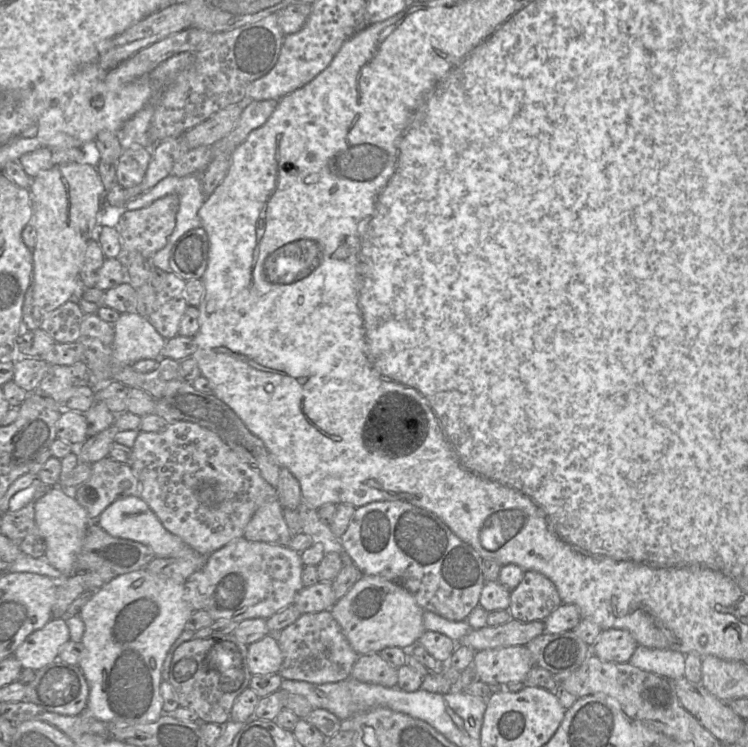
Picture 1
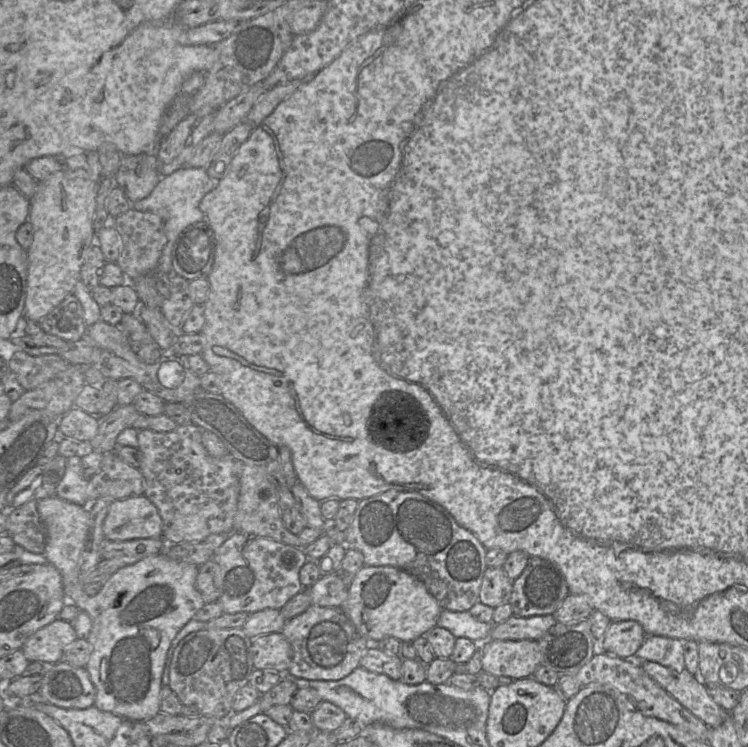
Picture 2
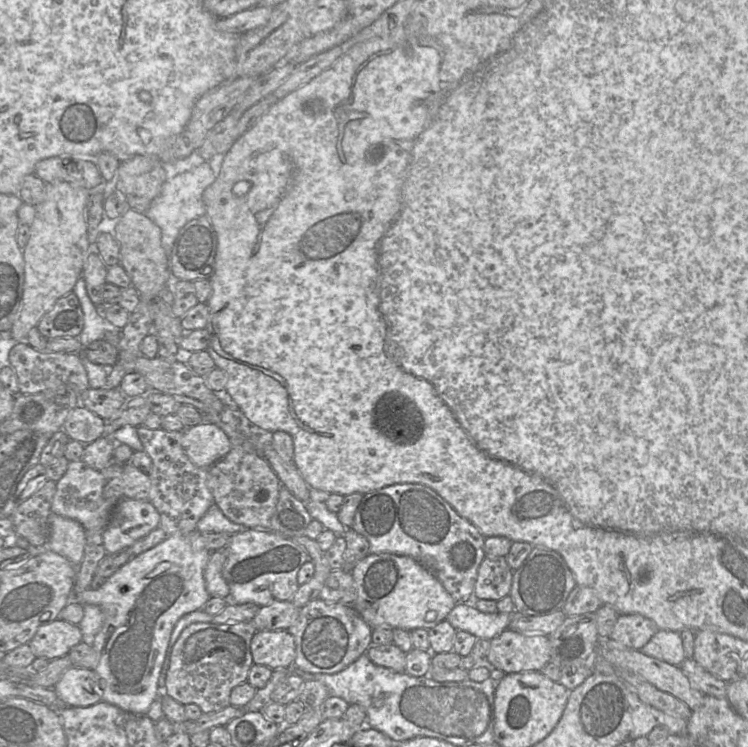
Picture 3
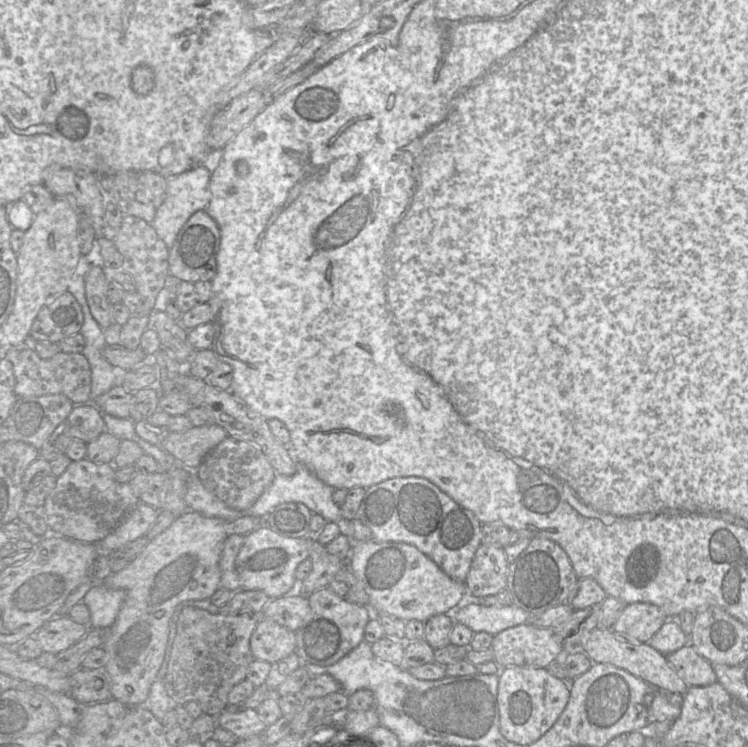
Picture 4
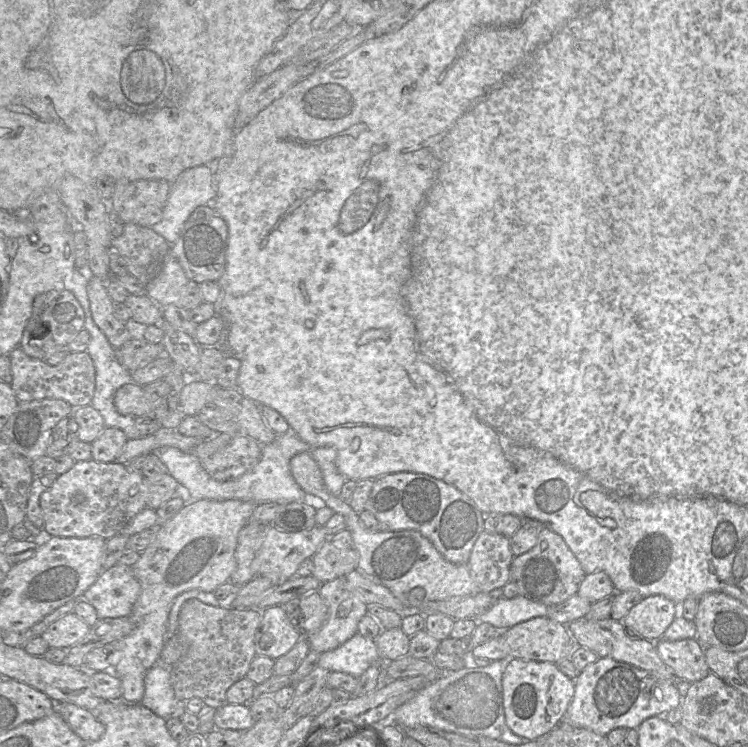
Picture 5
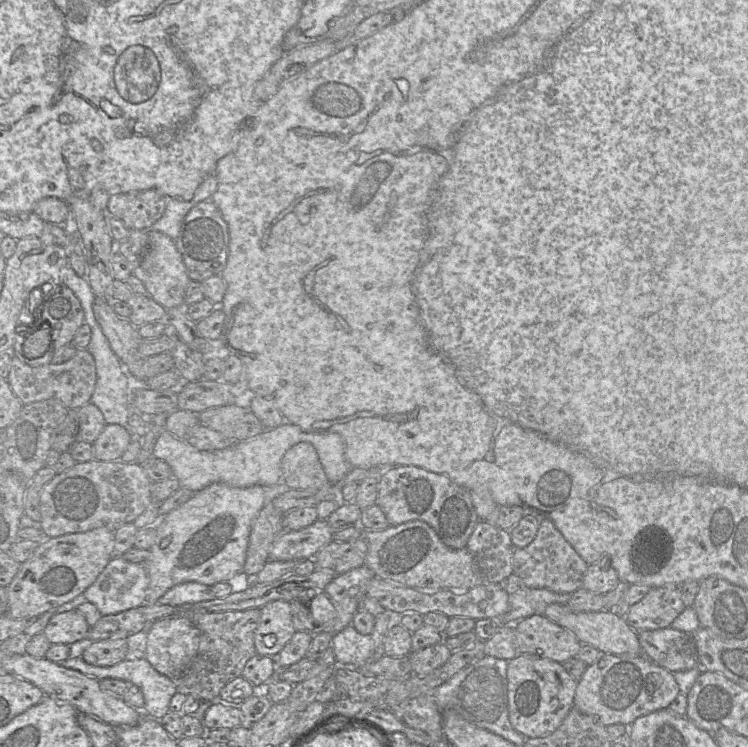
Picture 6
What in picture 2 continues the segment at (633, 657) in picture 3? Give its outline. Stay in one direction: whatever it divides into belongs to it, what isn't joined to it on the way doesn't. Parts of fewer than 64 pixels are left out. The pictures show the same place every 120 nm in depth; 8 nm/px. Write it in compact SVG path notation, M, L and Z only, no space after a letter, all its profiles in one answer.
M638 662L655 682L710 729L719 727L730 715L713 701L697 675L690 674L686 669L678 672L657 662Z

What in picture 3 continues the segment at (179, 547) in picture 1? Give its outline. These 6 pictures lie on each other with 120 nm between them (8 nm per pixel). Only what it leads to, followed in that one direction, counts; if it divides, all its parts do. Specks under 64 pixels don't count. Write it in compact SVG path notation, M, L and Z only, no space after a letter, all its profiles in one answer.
M123 498L115 506L110 522L103 531L107 554L131 547L159 527L160 514L148 500Z

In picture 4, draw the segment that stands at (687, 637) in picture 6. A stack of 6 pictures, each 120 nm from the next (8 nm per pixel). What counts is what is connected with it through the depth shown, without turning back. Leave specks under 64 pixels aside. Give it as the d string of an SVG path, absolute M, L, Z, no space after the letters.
M690 643L666 655L666 658L689 687L709 686L717 682L711 663L699 655Z

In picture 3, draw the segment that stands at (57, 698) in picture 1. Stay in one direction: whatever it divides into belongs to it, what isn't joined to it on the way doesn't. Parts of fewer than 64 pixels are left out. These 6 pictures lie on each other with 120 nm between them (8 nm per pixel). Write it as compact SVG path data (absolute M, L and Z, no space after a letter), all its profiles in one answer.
M70 667L53 689L65 706L88 707L102 701L99 678L92 669Z

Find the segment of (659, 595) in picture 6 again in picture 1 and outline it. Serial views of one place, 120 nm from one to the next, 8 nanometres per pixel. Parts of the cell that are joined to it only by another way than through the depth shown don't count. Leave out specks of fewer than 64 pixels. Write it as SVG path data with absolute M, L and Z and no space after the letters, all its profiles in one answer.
M610 628L602 630L592 646L592 654L602 661L626 663L637 646L638 643L629 631Z

